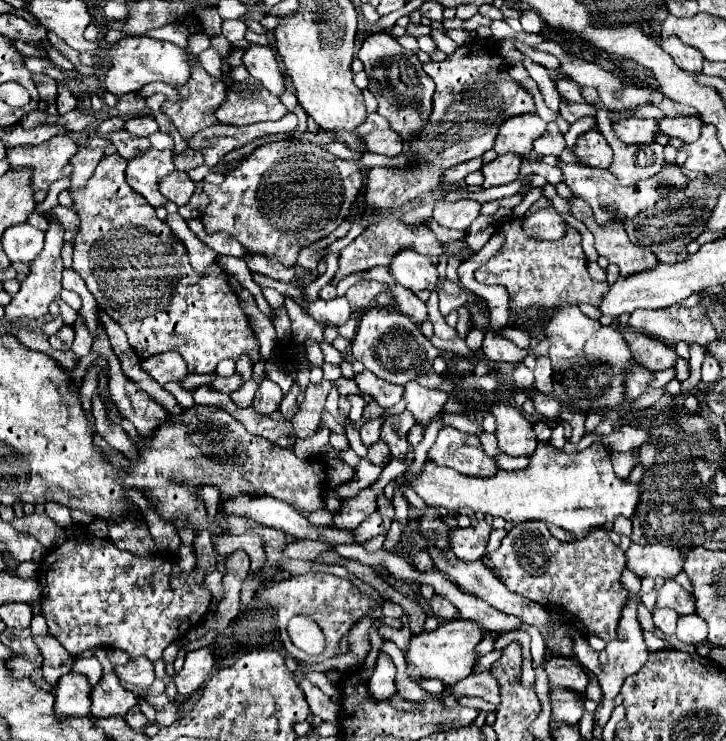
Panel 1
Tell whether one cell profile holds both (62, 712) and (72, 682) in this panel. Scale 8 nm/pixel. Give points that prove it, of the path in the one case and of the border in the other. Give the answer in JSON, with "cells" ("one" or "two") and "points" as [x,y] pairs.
{"cells":"one","points":[[63,708]]}

